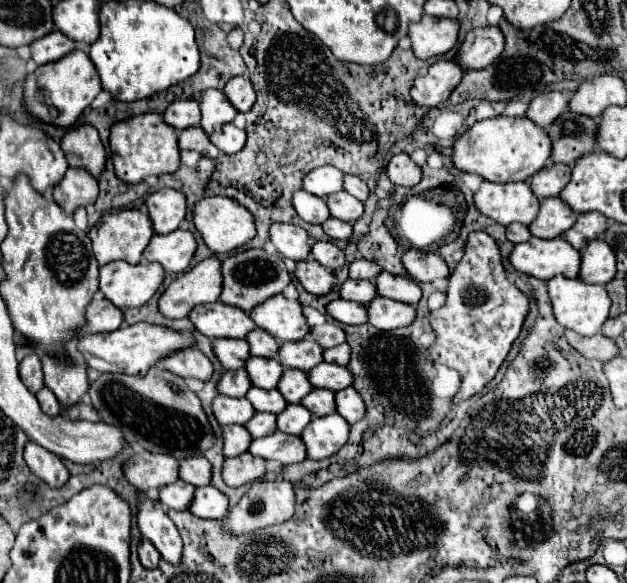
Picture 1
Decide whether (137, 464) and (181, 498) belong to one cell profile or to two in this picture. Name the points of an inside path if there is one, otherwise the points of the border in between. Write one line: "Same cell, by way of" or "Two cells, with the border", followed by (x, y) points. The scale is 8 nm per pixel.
Two cells, with the border (157, 492), (163, 486), (170, 485), (170, 483), (174, 483), (174, 481), (179, 480)

